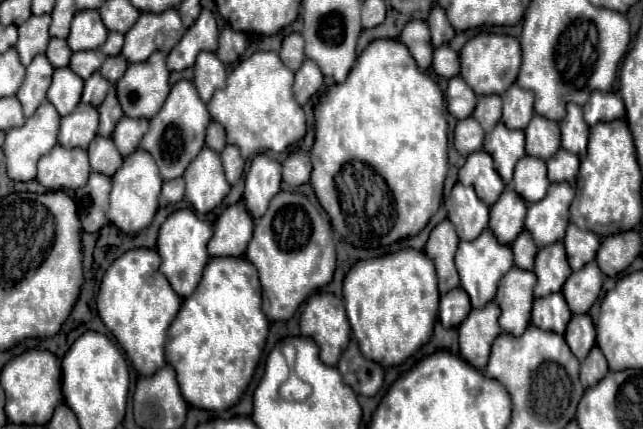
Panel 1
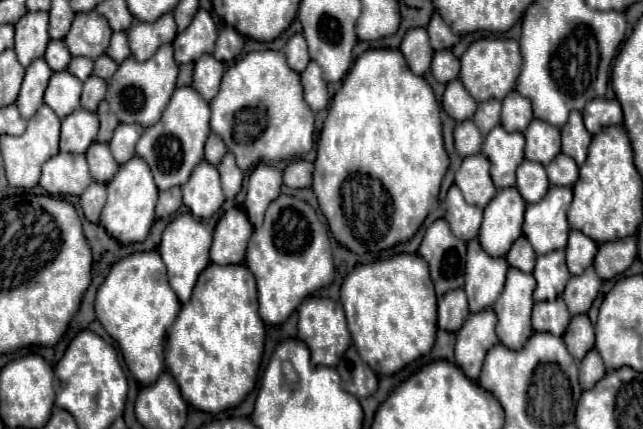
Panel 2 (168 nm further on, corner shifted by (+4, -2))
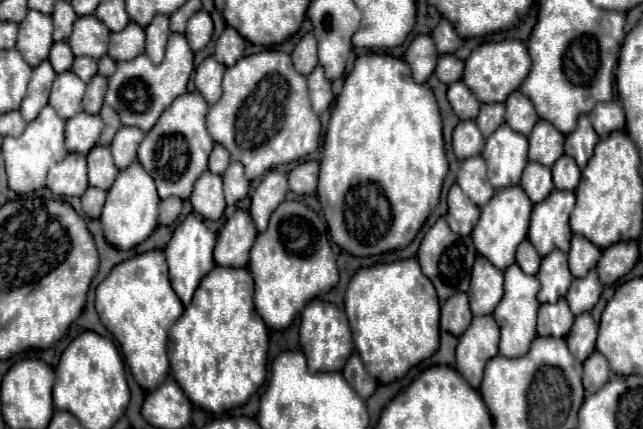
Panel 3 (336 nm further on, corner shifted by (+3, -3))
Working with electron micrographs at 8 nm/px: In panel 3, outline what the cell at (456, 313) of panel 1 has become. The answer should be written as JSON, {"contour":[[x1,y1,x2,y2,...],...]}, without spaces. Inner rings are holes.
{"contour":[[456,292,456,296,450,296,442,304,442,316,440,316,440,328,460,336,468,324,472,322,472,312,468,306,468,294,466,292]]}

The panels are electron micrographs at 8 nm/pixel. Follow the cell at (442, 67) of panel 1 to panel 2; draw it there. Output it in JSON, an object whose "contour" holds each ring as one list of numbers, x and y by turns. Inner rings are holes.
{"contour":[[437,51,431,63,431,71,439,83,449,83,459,75,459,59,451,51]]}

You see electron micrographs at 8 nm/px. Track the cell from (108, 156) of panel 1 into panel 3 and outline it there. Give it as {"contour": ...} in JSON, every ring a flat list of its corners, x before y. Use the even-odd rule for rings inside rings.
{"contour":[[94,146,88,154,88,178,90,186,108,190,118,176,118,168,112,160,108,146]]}

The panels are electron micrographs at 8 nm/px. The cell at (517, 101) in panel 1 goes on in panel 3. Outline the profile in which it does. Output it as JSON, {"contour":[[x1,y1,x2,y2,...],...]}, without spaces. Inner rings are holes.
{"contour":[[512,92,512,96,508,96,508,100,504,102,506,104,506,124,528,136,528,132,534,128,536,120,538,120,538,114,532,106,532,102,528,100,528,96,524,96,522,92]]}

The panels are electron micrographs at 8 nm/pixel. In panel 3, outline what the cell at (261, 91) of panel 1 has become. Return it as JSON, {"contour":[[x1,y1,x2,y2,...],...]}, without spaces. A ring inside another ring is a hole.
{"contour":[[278,50,240,58,224,74,224,94,210,106,206,124,214,142,222,144,232,160,242,162,248,180,278,164,290,164,312,154,320,140,320,118,310,106,306,78,296,72,290,56]]}

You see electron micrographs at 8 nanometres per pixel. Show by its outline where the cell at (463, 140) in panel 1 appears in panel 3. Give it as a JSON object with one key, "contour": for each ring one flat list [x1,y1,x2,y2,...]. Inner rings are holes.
{"contour":[[464,120,454,128,454,142,452,142,454,154,464,160,470,156,478,156,484,148,484,136,476,128,474,120]]}

